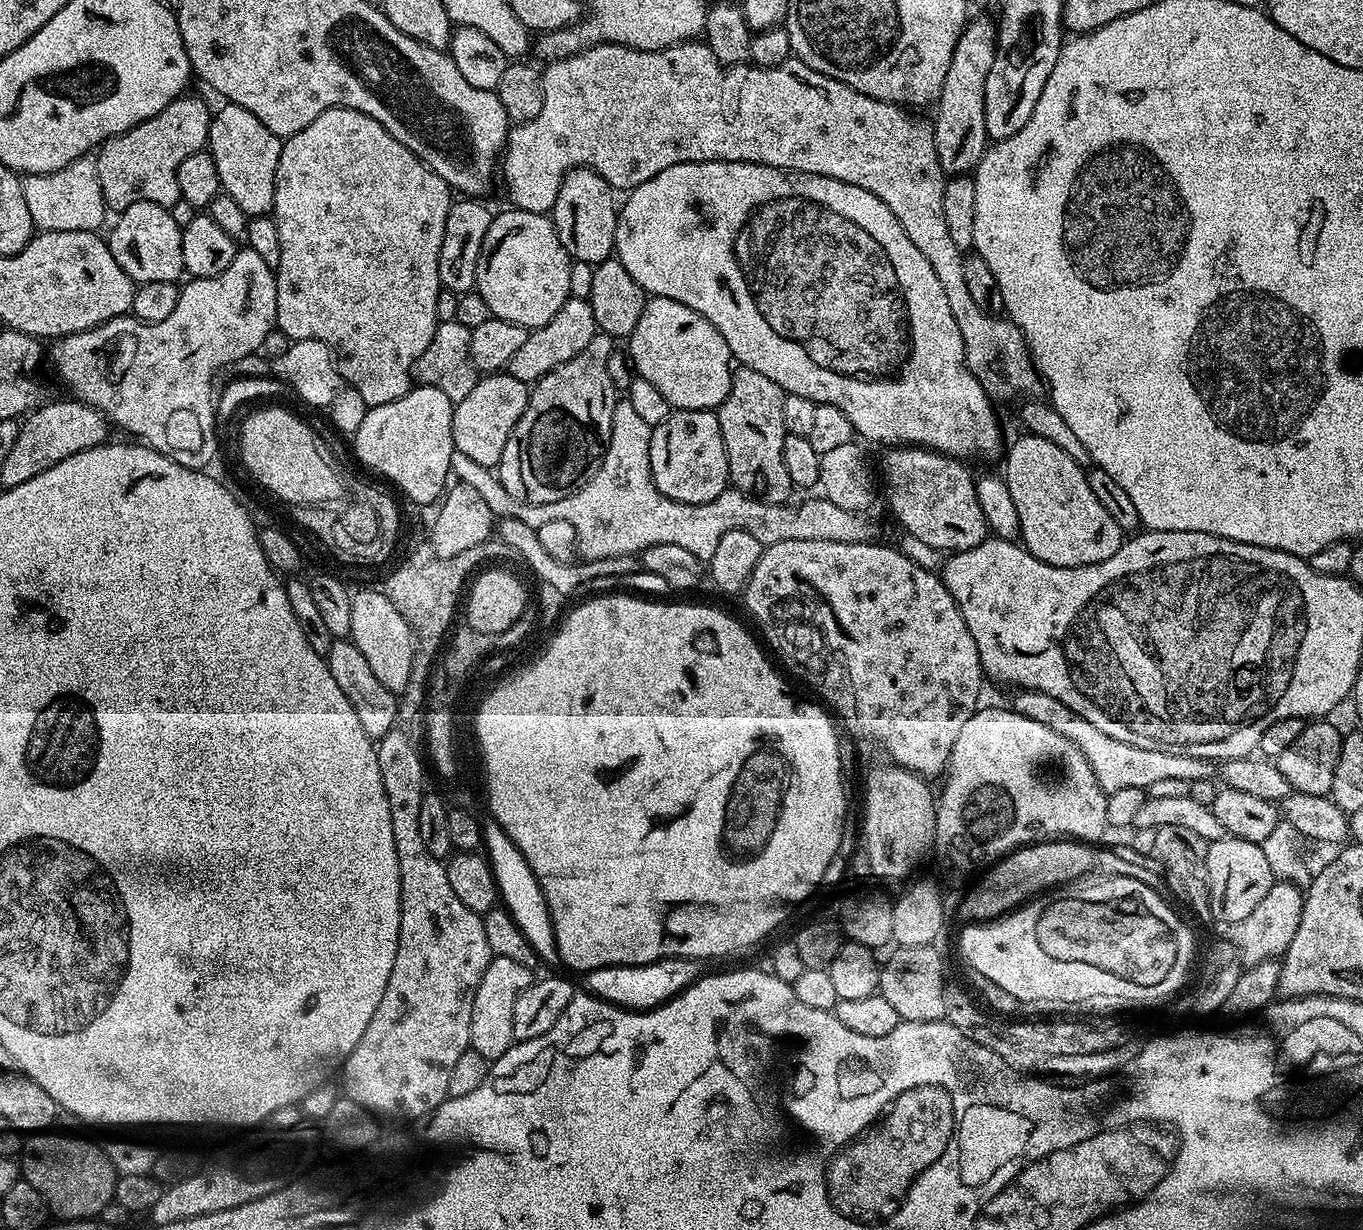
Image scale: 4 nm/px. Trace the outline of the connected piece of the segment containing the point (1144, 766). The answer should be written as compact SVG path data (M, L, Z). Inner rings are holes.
M1016 690L1011 693L1012 711L1022 714L1034 722L1042 722L1042 726L1050 726L1050 730L1058 730L1090 762L1090 770L1094 770L1094 778L1098 778L1098 786L1107 794L1114 790L1122 790L1125 786L1147 789L1154 786L1154 782L1165 778L1182 778L1189 782L1193 780L1206 780L1213 775L1214 764L1211 760L1194 758L1186 754L1166 754L1162 750L1142 750L1142 746L1130 746L1130 742L1118 742L1118 738L1110 738L1110 734L1102 734L1098 726L1086 722L1082 714L1074 714L1070 706L1058 702L1058 698L1050 698L1050 694Z

